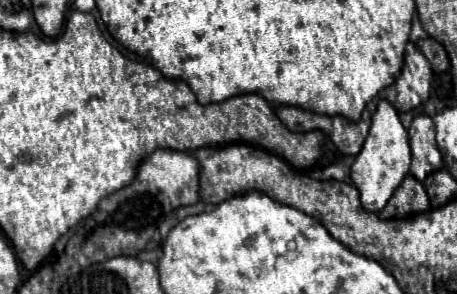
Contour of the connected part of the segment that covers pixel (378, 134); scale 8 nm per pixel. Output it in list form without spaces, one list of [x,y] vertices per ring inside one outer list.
[[[380,100],[372,116],[366,142],[350,168],[350,178],[360,192],[362,206],[370,212],[380,212],[386,206],[388,198],[392,198],[396,186],[400,186],[400,182],[404,180],[404,174],[410,172],[410,162],[412,162],[412,154],[408,144],[408,132],[402,126],[394,106],[388,100]]]

